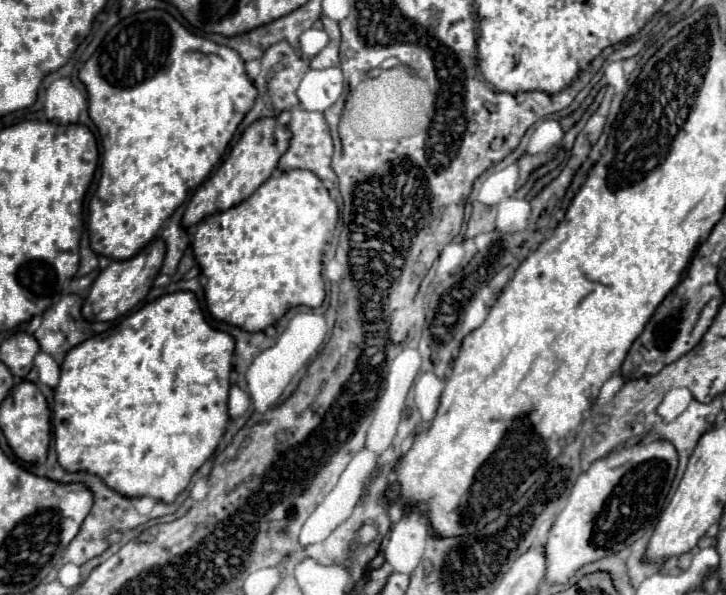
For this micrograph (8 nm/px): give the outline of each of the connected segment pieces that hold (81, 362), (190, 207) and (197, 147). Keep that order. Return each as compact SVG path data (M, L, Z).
M173 292L157 298L155 302L145 304L143 308L135 310L131 316L127 316L117 328L95 336L81 346L75 346L69 350L61 364L61 380L55 388L55 402L53 402L53 430L55 430L55 448L59 456L59 464L67 472L89 472L97 474L111 490L117 490L125 498L139 498L139 496L151 496L159 502L171 504L191 482L191 476L203 466L207 458L213 456L217 450L217 444L221 436L225 434L225 426L229 422L227 414L227 392L229 392L229 374L231 374L231 356L233 356L233 338L229 334L223 334L219 330L213 330L193 292Z
M263 118L251 124L245 130L245 136L241 136L241 140L235 144L235 148L231 148L225 162L197 188L197 192L189 200L181 220L183 228L191 228L197 222L201 222L205 216L221 212L221 210L229 210L241 204L245 198L249 198L277 168L279 158L289 148L289 138L291 134L287 126L277 124L277 118Z
M145 10L139 14L133 14L125 20L121 20L117 26L113 26L109 30L109 34L105 36L105 40L101 42L101 46L93 52L93 56L85 62L85 66L79 70L79 80L81 84L87 88L87 96L89 96L89 88L91 88L91 100L89 100L89 116L93 120L93 124L99 130L101 136L101 146L103 146L103 162L101 162L101 180L97 186L95 196L91 198L89 204L89 236L91 236L91 250L95 254L113 258L113 260L125 260L125 258L133 258L133 254L139 254L159 232L159 228L163 226L165 220L171 218L171 214L189 198L189 194L209 176L209 172L215 168L215 164L221 160L221 156L225 154L233 134L237 132L237 126L241 124L241 120L245 118L245 114L249 112L249 106L253 106L253 98L257 96L257 88L253 86L253 82L247 78L245 74L245 62L243 58L227 48L227 46L219 46L207 38L195 36L191 34L187 28L183 28L169 12L165 10Z

